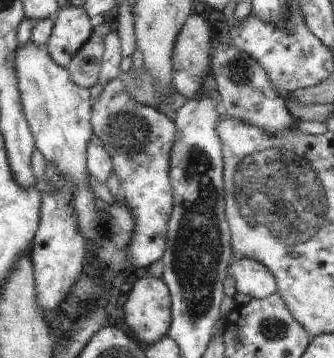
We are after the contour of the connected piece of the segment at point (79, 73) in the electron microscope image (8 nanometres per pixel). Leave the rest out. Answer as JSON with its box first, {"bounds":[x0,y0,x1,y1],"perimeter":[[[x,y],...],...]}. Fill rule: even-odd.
{"bounds":[68,40,104,88],"perimeter":[[[90,40],[76,55],[68,66],[68,71],[74,84],[80,88],[94,86],[100,78],[100,67],[104,54],[104,42]]]}

